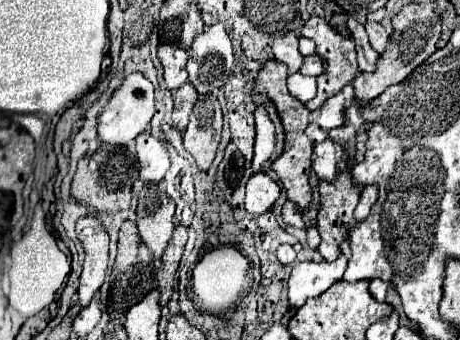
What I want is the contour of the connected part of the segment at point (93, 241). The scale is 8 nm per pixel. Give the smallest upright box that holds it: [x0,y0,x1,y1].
[75,216,109,306]

